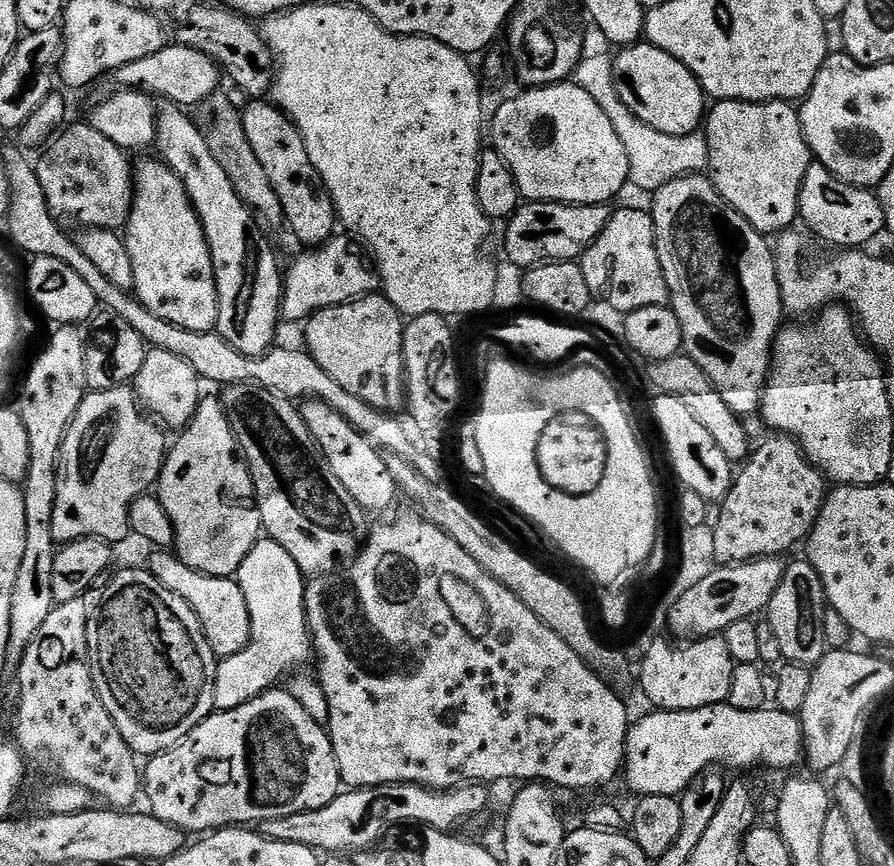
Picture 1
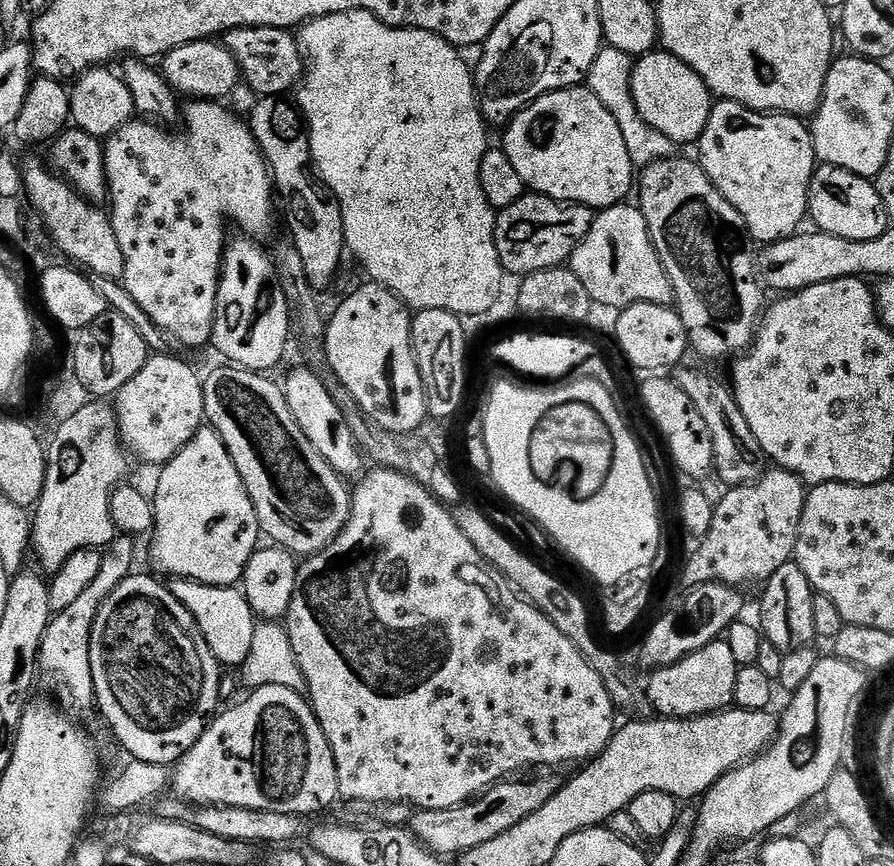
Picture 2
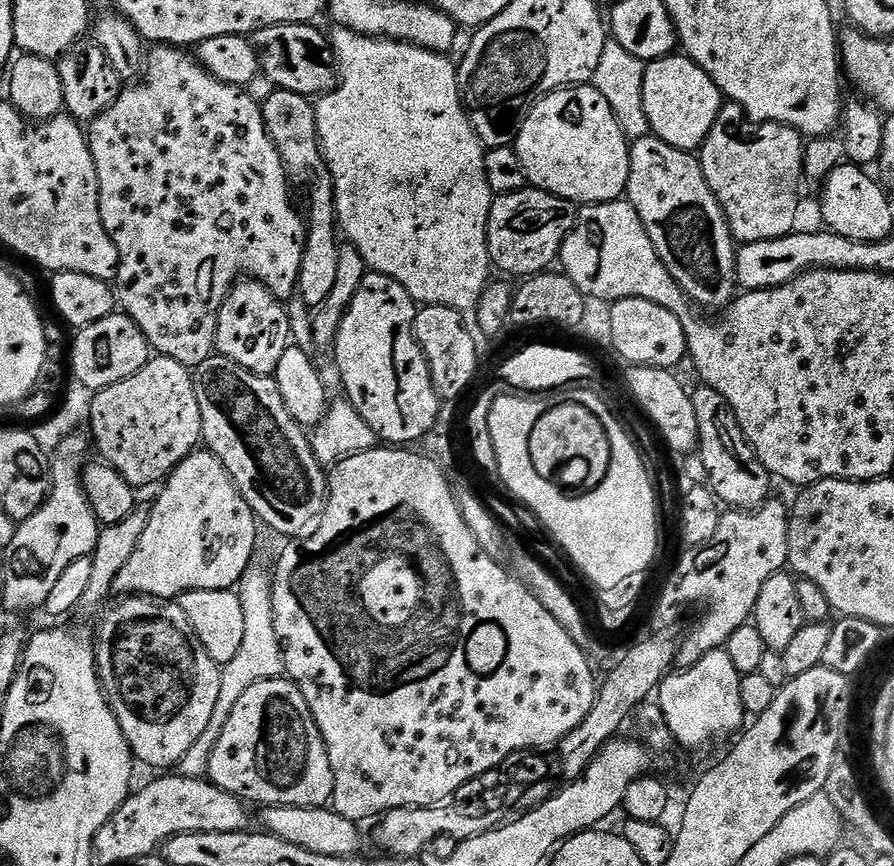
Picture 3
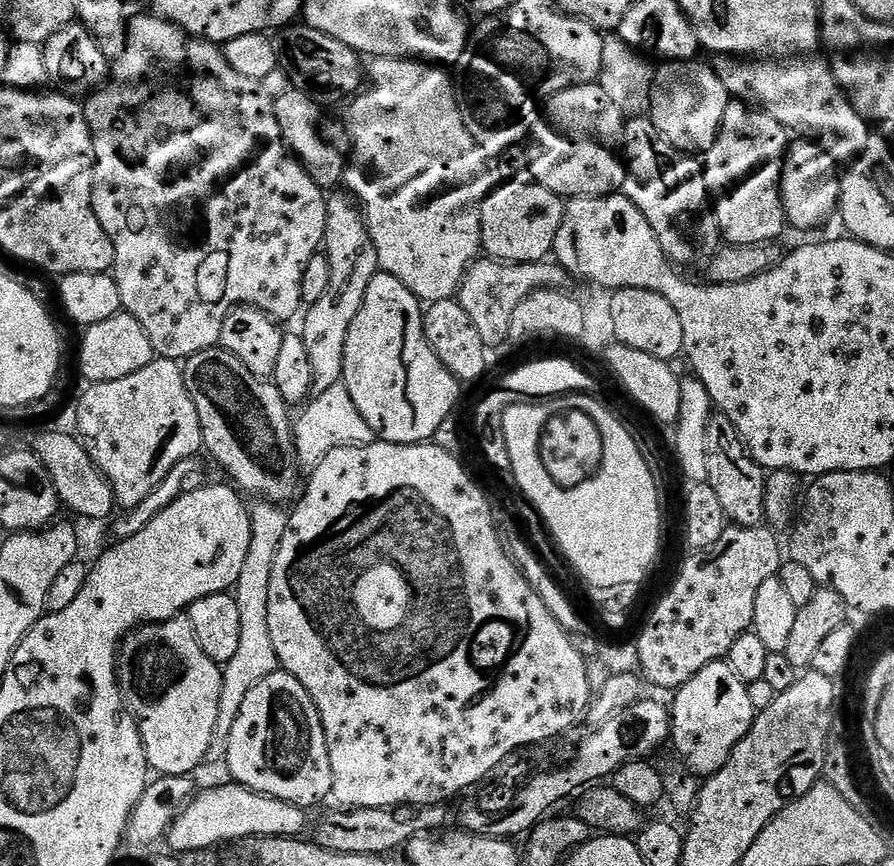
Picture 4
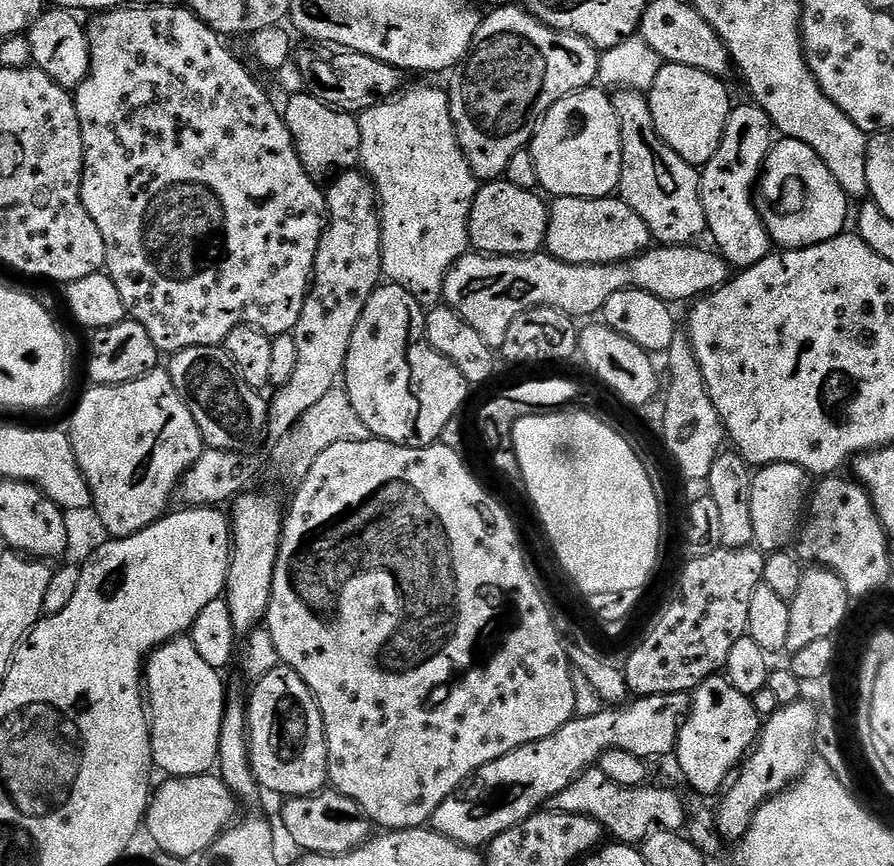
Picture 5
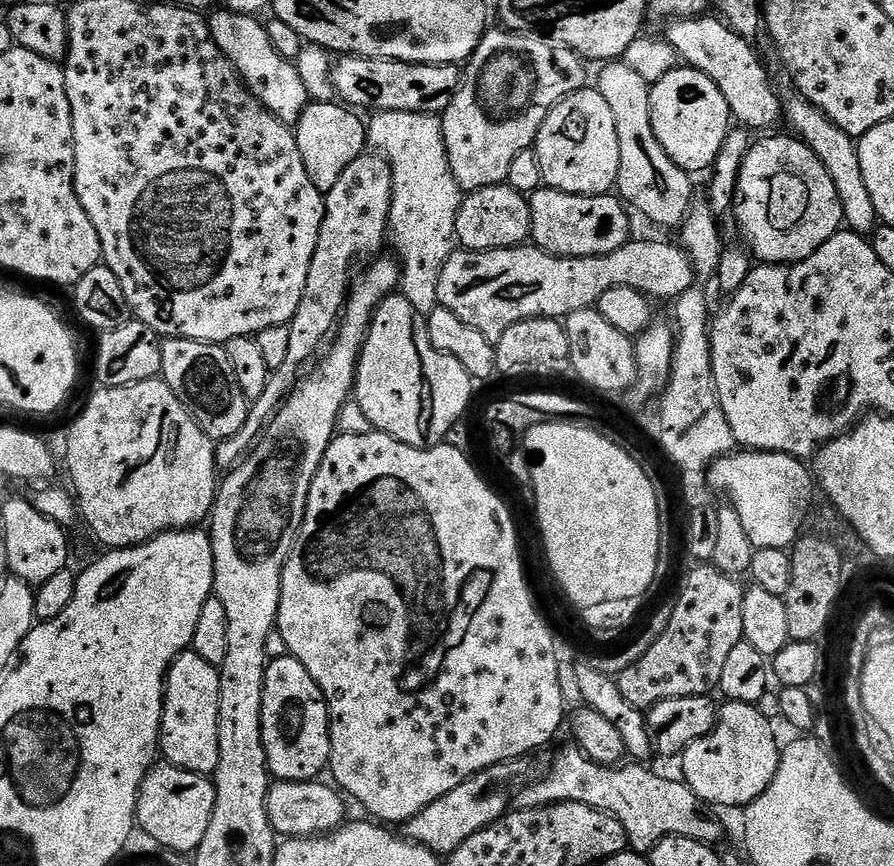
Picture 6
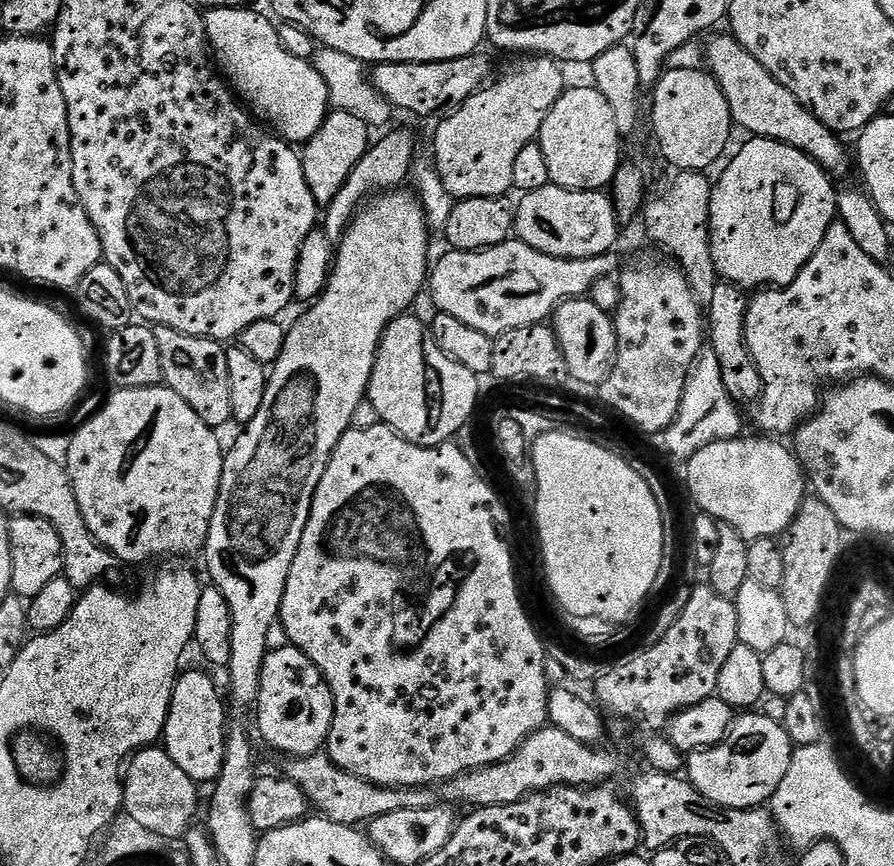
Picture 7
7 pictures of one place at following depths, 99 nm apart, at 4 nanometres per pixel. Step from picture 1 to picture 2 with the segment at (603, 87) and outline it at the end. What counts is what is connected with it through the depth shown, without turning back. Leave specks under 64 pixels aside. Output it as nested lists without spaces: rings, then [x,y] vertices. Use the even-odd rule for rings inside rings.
[[[601,47],[598,58],[594,58],[594,66],[590,66],[586,86],[614,114],[614,122],[618,122],[618,130],[622,130],[622,138],[626,138],[626,150],[630,150],[630,158],[633,165],[647,166],[656,160],[667,160],[675,157],[678,152],[678,145],[666,134],[654,130],[638,114],[636,103],[632,97],[632,66],[633,57],[626,55],[617,48]]]

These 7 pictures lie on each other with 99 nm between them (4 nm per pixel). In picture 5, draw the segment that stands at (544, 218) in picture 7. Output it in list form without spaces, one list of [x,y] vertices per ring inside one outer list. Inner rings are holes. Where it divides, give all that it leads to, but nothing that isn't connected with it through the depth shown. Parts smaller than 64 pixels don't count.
[[[558,196],[548,209],[547,255],[567,264],[618,264],[648,251],[652,243],[646,222],[623,198],[587,200]]]

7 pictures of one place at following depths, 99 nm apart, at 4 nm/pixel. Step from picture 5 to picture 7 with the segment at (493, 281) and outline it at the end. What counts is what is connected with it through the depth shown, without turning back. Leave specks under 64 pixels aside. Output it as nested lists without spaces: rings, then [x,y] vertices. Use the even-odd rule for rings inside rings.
[[[515,238],[506,239],[498,246],[481,252],[448,250],[445,253],[445,256],[437,264],[435,261],[430,268],[430,291],[437,312],[451,314],[453,318],[466,322],[466,326],[482,330],[482,334],[493,338],[501,336],[511,328],[545,323],[563,300],[587,297],[598,278],[611,276],[617,271],[615,255],[612,254],[585,260],[563,260],[550,254],[542,254]]]

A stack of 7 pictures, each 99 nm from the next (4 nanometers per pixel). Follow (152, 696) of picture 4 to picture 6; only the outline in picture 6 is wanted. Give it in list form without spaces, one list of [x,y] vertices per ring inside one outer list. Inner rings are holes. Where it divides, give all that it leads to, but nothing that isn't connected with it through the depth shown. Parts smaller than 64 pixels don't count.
[[[197,652],[180,653],[168,669],[164,685],[164,717],[160,723],[162,756],[175,768],[201,774],[215,773],[218,766],[218,694],[220,673],[217,665],[206,662]]]

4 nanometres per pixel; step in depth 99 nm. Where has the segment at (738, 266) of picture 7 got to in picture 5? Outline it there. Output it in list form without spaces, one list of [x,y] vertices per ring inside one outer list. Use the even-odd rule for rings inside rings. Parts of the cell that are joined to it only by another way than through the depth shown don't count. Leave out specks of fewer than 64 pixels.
[[[780,138],[773,143],[764,159],[754,199],[773,245],[784,250],[830,242],[845,231],[844,223],[850,220],[849,196],[838,186],[834,174],[826,170],[826,162],[822,162],[806,142],[797,140]]]

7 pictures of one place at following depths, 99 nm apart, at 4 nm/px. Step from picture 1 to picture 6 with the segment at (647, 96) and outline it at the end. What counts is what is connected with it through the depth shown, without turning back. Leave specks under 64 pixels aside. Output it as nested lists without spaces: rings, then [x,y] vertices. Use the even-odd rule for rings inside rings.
[[[677,66],[658,83],[651,85],[650,122],[662,150],[683,172],[707,173],[715,164],[730,131],[730,113],[722,90],[697,68]]]

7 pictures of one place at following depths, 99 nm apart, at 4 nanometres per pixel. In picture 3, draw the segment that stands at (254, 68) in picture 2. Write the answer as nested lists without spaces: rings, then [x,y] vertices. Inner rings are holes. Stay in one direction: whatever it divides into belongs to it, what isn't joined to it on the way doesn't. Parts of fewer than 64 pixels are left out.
[[[275,24],[251,33],[252,45],[260,59],[260,71],[274,86],[302,94],[309,98],[319,98],[334,91],[338,83],[338,69],[334,63],[329,37],[307,24]]]

